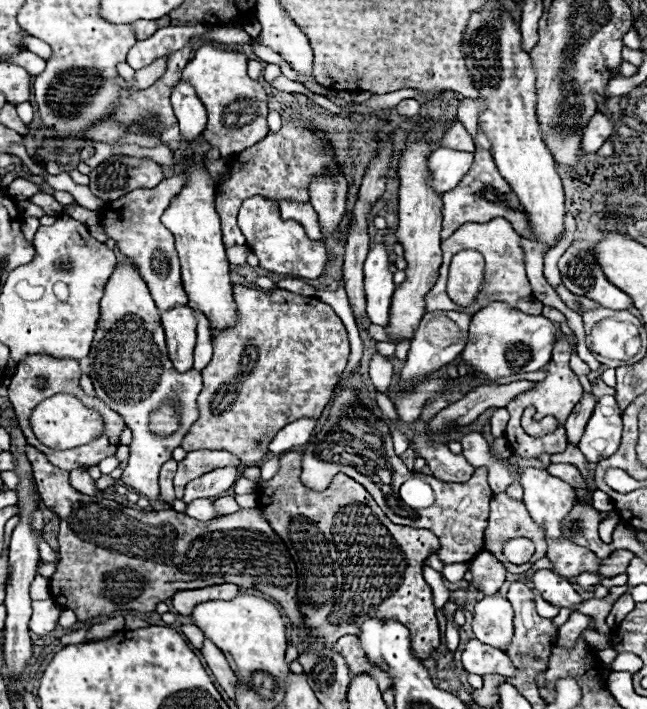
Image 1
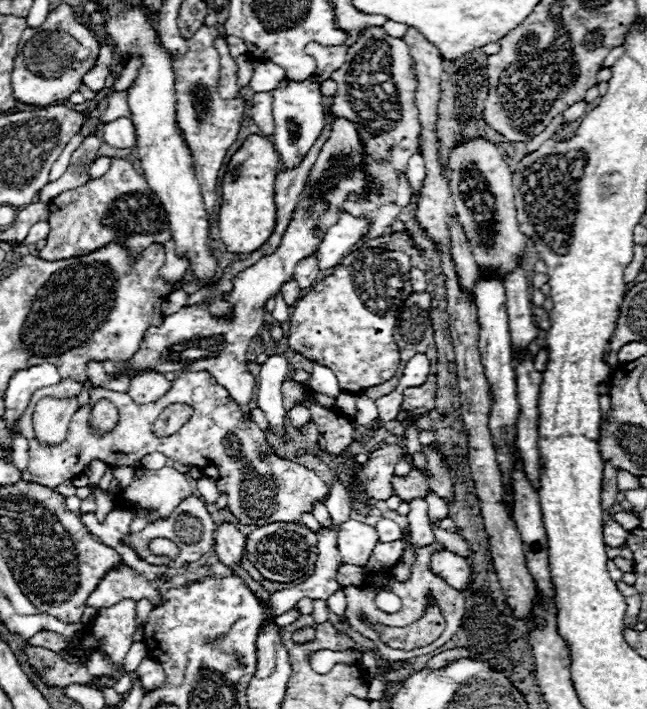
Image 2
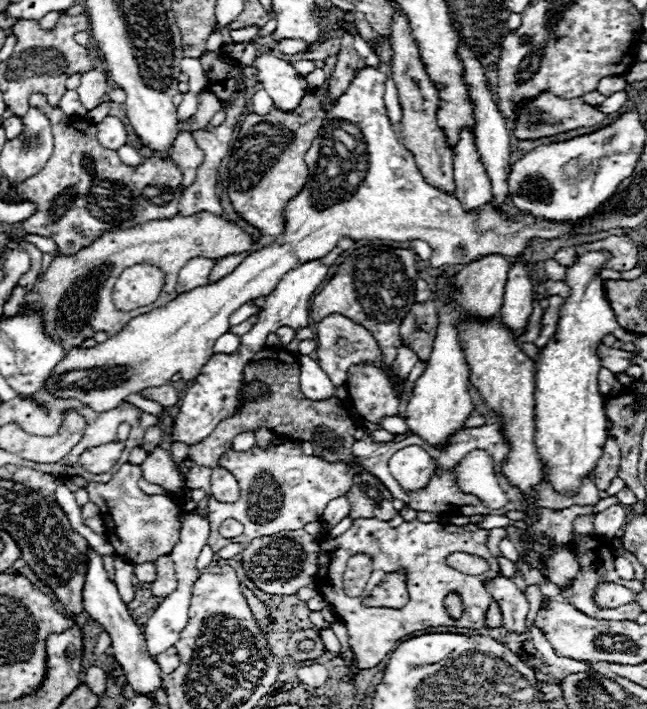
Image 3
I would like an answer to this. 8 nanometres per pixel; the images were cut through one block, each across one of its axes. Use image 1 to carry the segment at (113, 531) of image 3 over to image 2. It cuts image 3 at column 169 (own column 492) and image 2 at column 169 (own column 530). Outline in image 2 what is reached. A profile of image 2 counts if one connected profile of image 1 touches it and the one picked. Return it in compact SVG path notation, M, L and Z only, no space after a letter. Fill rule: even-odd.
M190 496L188 500L182 500L182 502L180 502L180 506L172 512L170 518L146 526L140 534L130 536L128 542L138 550L138 554L140 554L142 560L146 560L146 562L150 562L150 564L166 564L166 566L170 566L170 568L180 568L180 566L186 566L186 564L190 564L190 562L196 562L200 556L204 556L206 552L212 550L212 546L214 546L214 530L216 530L216 526L214 526L214 522L212 522L212 516L210 516L208 510L206 510L206 504L204 504L200 498ZM154 538L168 538L168 540L172 540L172 542L180 548L180 554L178 554L176 558L172 558L172 560L168 560L168 558L164 558L164 556L152 554L150 548L148 548L148 544L150 544Z

